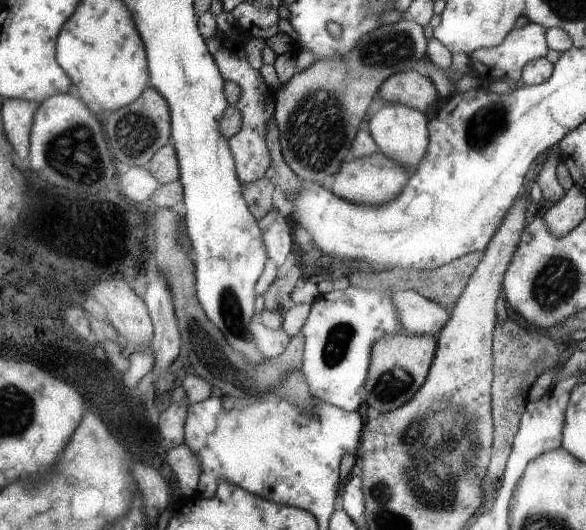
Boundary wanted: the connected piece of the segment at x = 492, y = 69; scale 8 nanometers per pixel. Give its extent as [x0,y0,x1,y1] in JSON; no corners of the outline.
[469,22,549,85]

